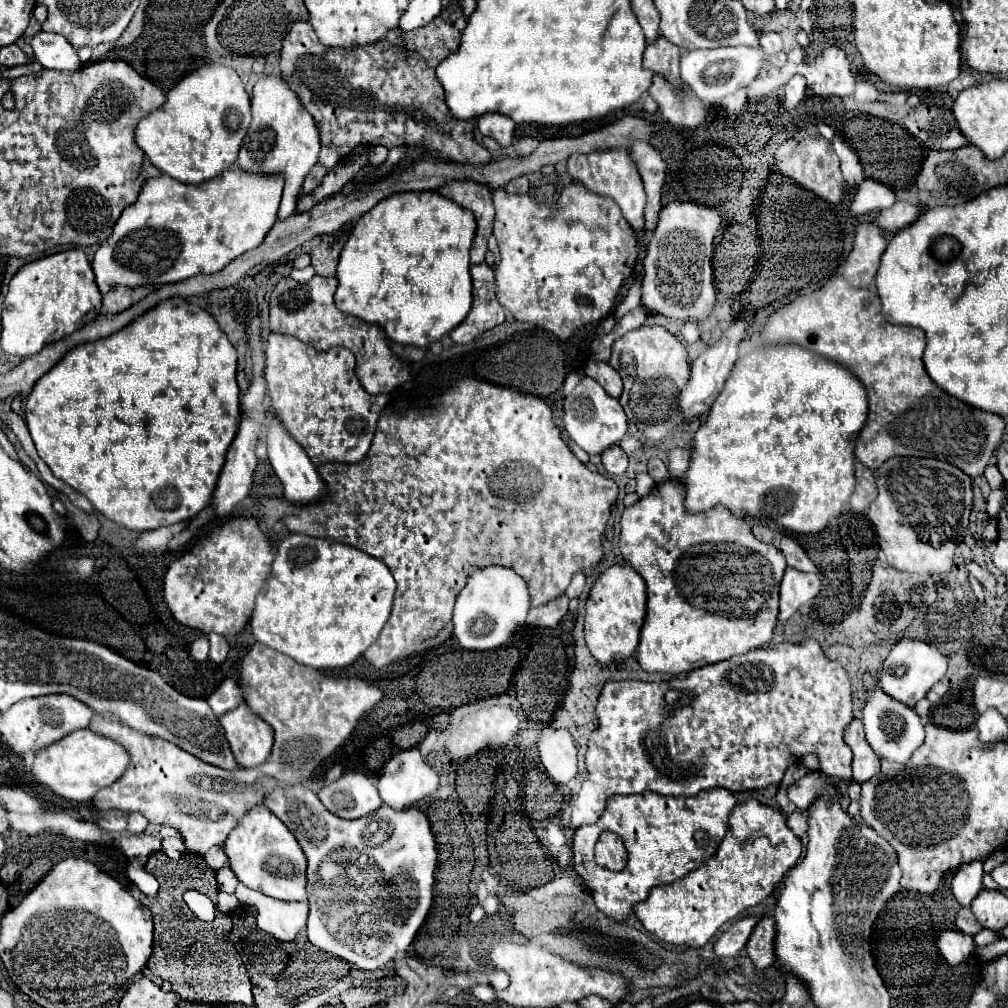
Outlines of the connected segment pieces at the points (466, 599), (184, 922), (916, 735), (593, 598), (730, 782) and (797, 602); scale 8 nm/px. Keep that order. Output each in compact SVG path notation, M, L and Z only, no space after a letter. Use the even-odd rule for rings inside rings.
M501 565L479 569L469 577L467 585L457 595L453 611L453 635L459 639L459 645L469 651L497 649L525 625L529 609L529 589L525 581L513 573L513 569L505 569Z
M163 851L151 853L145 869L161 883L157 899L145 897L137 887L131 889L131 893L151 909L155 921L155 943L153 943L153 955L147 963L147 969L155 977L169 981L173 985L173 991L181 999L209 1003L209 1005L217 1005L217 1003L253 1005L251 981L245 963L237 959L237 949L233 941L227 937L229 931L233 929L231 915L217 911L209 927L209 923L199 921L183 901L183 893L195 889L205 893L217 903L215 871L207 867L201 855L183 853L179 861L173 861ZM195 953L201 953L201 967L195 967Z
M863 673L863 689L865 689L865 707L863 707L863 723L865 723L865 733L869 745L873 745L873 751L887 761L895 763L907 763L909 757L917 747L923 743L923 723L921 717L907 705L901 705L901 701L893 701L881 687L877 677L871 673Z
M613 565L599 575L585 603L585 641L597 661L609 665L635 653L645 617L645 603L645 581L631 565Z
M815 639L799 645L779 643L751 649L745 655L701 667L671 681L609 681L599 695L595 713L599 725L589 735L585 755L589 777L571 813L573 827L597 821L611 795L653 791L671 797L693 797L713 787L739 793L777 785L785 769L807 753L819 757L821 773L851 779L853 753L843 741L843 729L853 719L851 679L837 661L823 655Z
M787 567L783 581L781 581L781 591L779 591L779 621L787 621L803 603L811 601L821 589L819 575L815 573L801 573L797 569Z

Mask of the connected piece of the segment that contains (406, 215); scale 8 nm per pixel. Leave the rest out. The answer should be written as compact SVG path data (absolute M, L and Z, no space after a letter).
M439 191L389 195L365 213L349 233L337 265L337 307L367 323L381 325L395 343L429 347L429 343L439 341L445 333L455 329L471 309L469 247L475 231L475 215L453 199L439 195Z

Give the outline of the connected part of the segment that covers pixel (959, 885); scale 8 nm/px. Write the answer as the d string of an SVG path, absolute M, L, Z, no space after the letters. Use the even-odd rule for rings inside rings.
M990 855L982 857L975 861L975 863L969 863L969 865L963 865L955 879L953 879L953 895L957 897L959 903L965 903L969 905L977 895L979 891L983 889L983 863Z

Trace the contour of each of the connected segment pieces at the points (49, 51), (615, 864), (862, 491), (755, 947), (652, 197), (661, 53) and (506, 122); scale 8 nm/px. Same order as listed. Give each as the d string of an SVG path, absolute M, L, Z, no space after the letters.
M39 31L31 39L33 55L45 69L59 69L59 71L77 71L81 67L77 51L65 41L65 37L57 33Z
M601 833L595 845L595 861L610 870L620 870L627 861L627 852L623 841L615 833Z
M859 461L855 463L855 477L857 477L857 485L849 505L851 505L851 511L857 513L857 511L865 511L871 505L871 501L877 497L877 483L875 483L873 471L861 465Z
M765 915L757 927L753 929L745 949L757 969L767 969L775 965L777 955L773 953L773 937L775 937L775 921L771 915Z
M635 141L631 147L631 157L639 167L641 179L645 183L647 191L647 207L645 207L645 237L643 237L643 247L653 237L655 223L659 221L659 211L661 211L661 189L665 181L665 161L661 159L661 153L649 143L649 141Z
M659 37L655 43L647 45L643 53L643 67L663 75L675 89L681 89L683 81L679 77L679 57L681 49L677 49L677 45L669 43L665 37Z
M485 113L485 115L479 117L477 127L479 127L479 131L483 135L497 139L501 147L509 147L511 145L513 129L515 129L513 119L501 115L501 113Z

